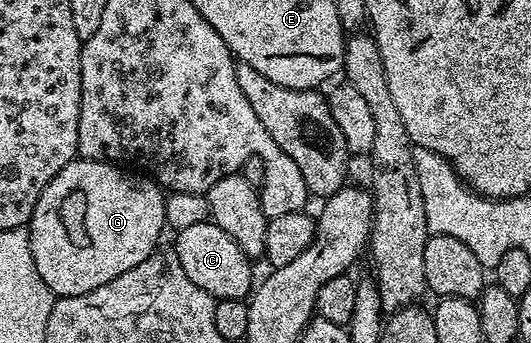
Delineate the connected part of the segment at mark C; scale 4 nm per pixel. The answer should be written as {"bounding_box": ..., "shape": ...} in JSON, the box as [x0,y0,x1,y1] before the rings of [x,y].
{"bounding_box":[171,222,255,300],"shape":[[[212,222],[194,224],[191,228],[176,231],[177,243],[171,246],[173,253],[179,256],[179,264],[183,264],[183,272],[191,279],[191,284],[203,288],[214,300],[223,298],[248,299],[255,286],[255,277],[251,267],[251,259],[235,244],[223,228]]]}

